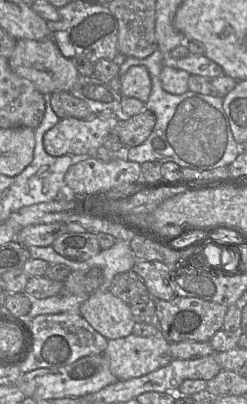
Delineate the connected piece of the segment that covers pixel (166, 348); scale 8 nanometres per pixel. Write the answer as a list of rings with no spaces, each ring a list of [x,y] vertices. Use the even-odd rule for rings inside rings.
[[[131,333],[108,340],[103,355],[114,376],[118,380],[128,380],[146,375],[173,360],[170,345],[161,333],[149,337]]]

